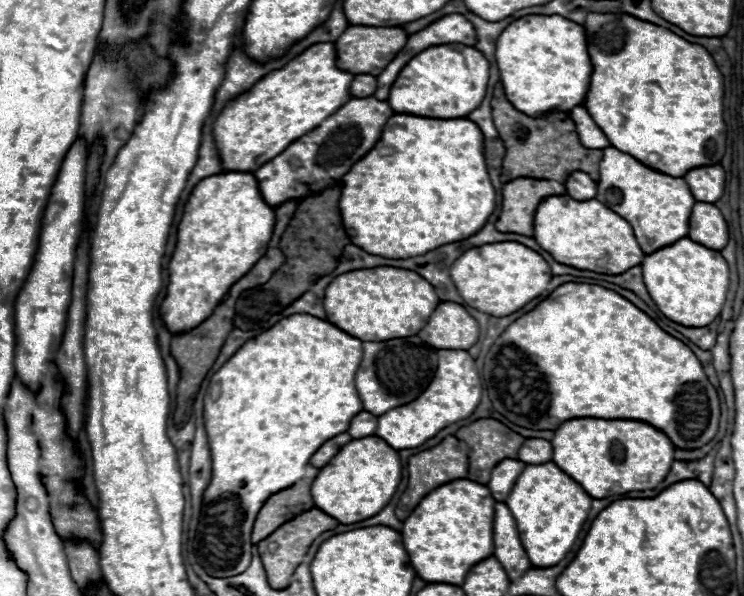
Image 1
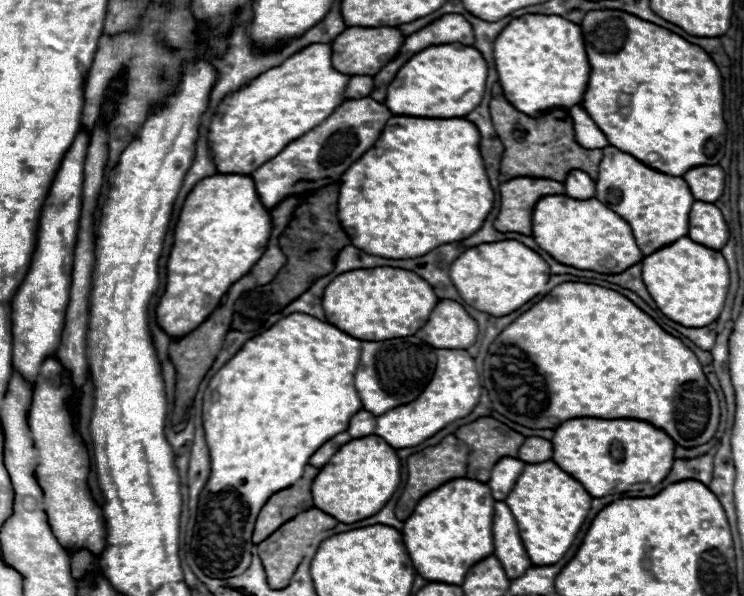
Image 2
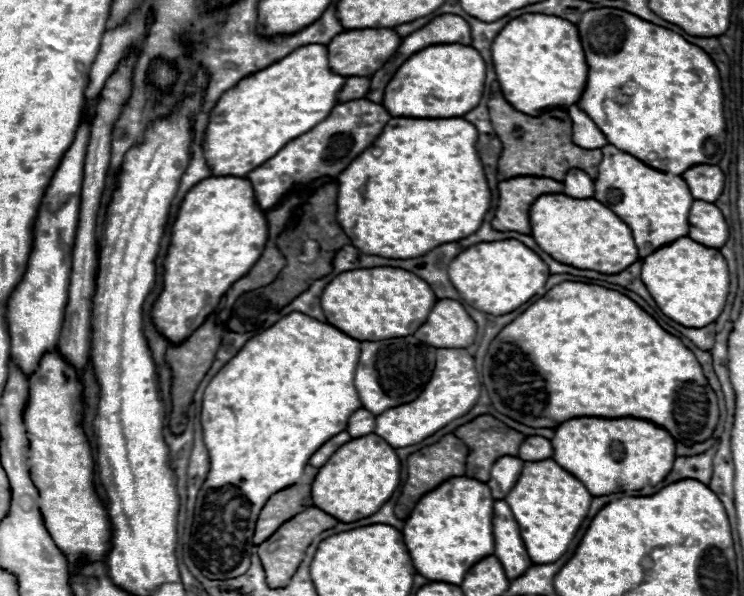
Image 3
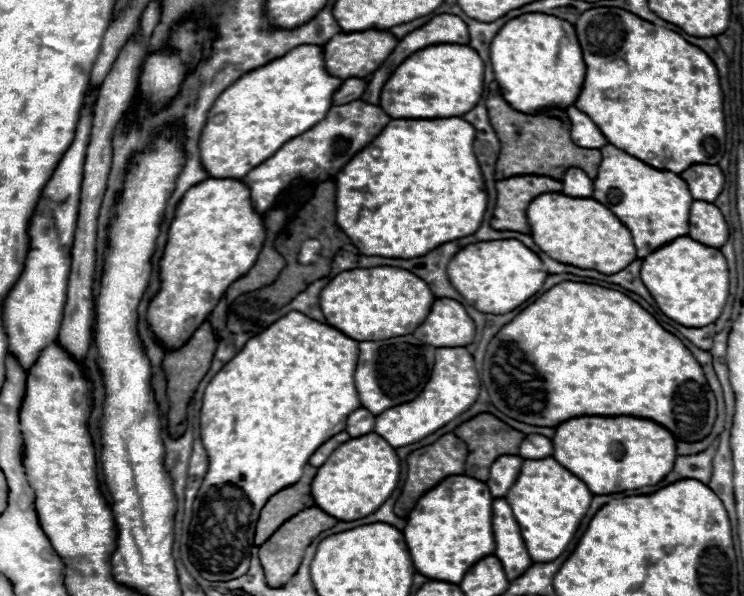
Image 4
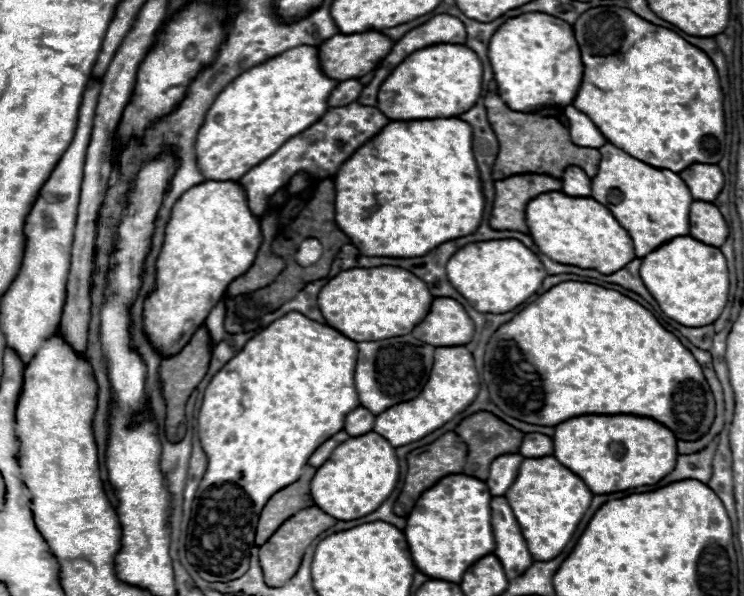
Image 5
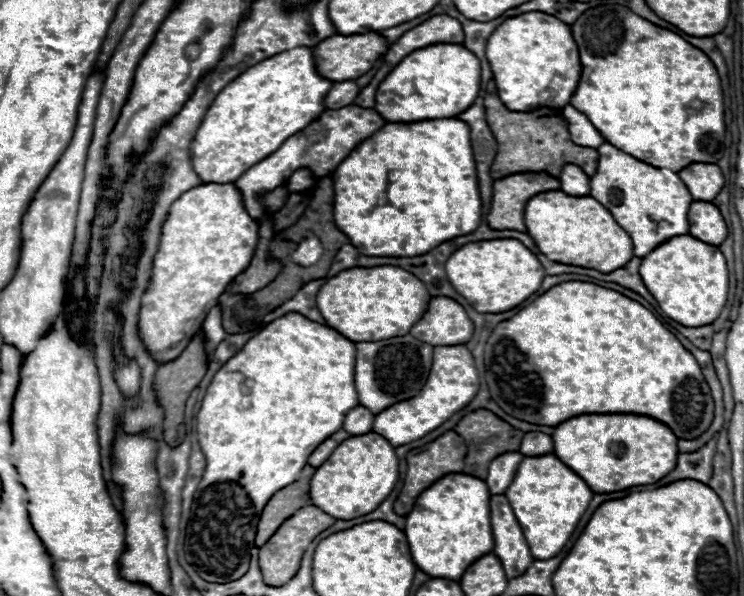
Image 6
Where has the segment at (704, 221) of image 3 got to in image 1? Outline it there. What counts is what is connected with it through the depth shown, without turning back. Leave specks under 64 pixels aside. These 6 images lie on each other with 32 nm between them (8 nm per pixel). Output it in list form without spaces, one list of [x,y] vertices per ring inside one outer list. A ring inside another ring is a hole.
[[[698,202],[692,208],[688,238],[706,248],[722,250],[728,244],[728,226],[722,212],[714,204]]]

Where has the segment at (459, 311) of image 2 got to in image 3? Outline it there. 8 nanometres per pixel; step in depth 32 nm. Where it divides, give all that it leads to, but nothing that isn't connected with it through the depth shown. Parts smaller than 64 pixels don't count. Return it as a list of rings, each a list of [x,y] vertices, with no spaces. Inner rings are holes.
[[[436,302],[428,320],[414,332],[434,348],[468,348],[476,340],[476,322],[460,302]]]

